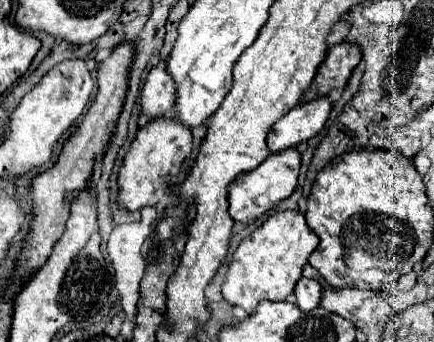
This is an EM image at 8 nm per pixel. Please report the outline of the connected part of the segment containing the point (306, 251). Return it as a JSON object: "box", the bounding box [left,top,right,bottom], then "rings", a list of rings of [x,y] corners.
{"box":[222,209,318,313],"rings":[[[298,209],[276,211],[234,251],[222,283],[224,299],[232,305],[240,305],[246,313],[254,313],[262,299],[286,301],[294,291],[296,281],[302,277],[302,267],[308,263],[308,257],[316,247],[318,237],[310,227],[306,227],[304,213]]]}

